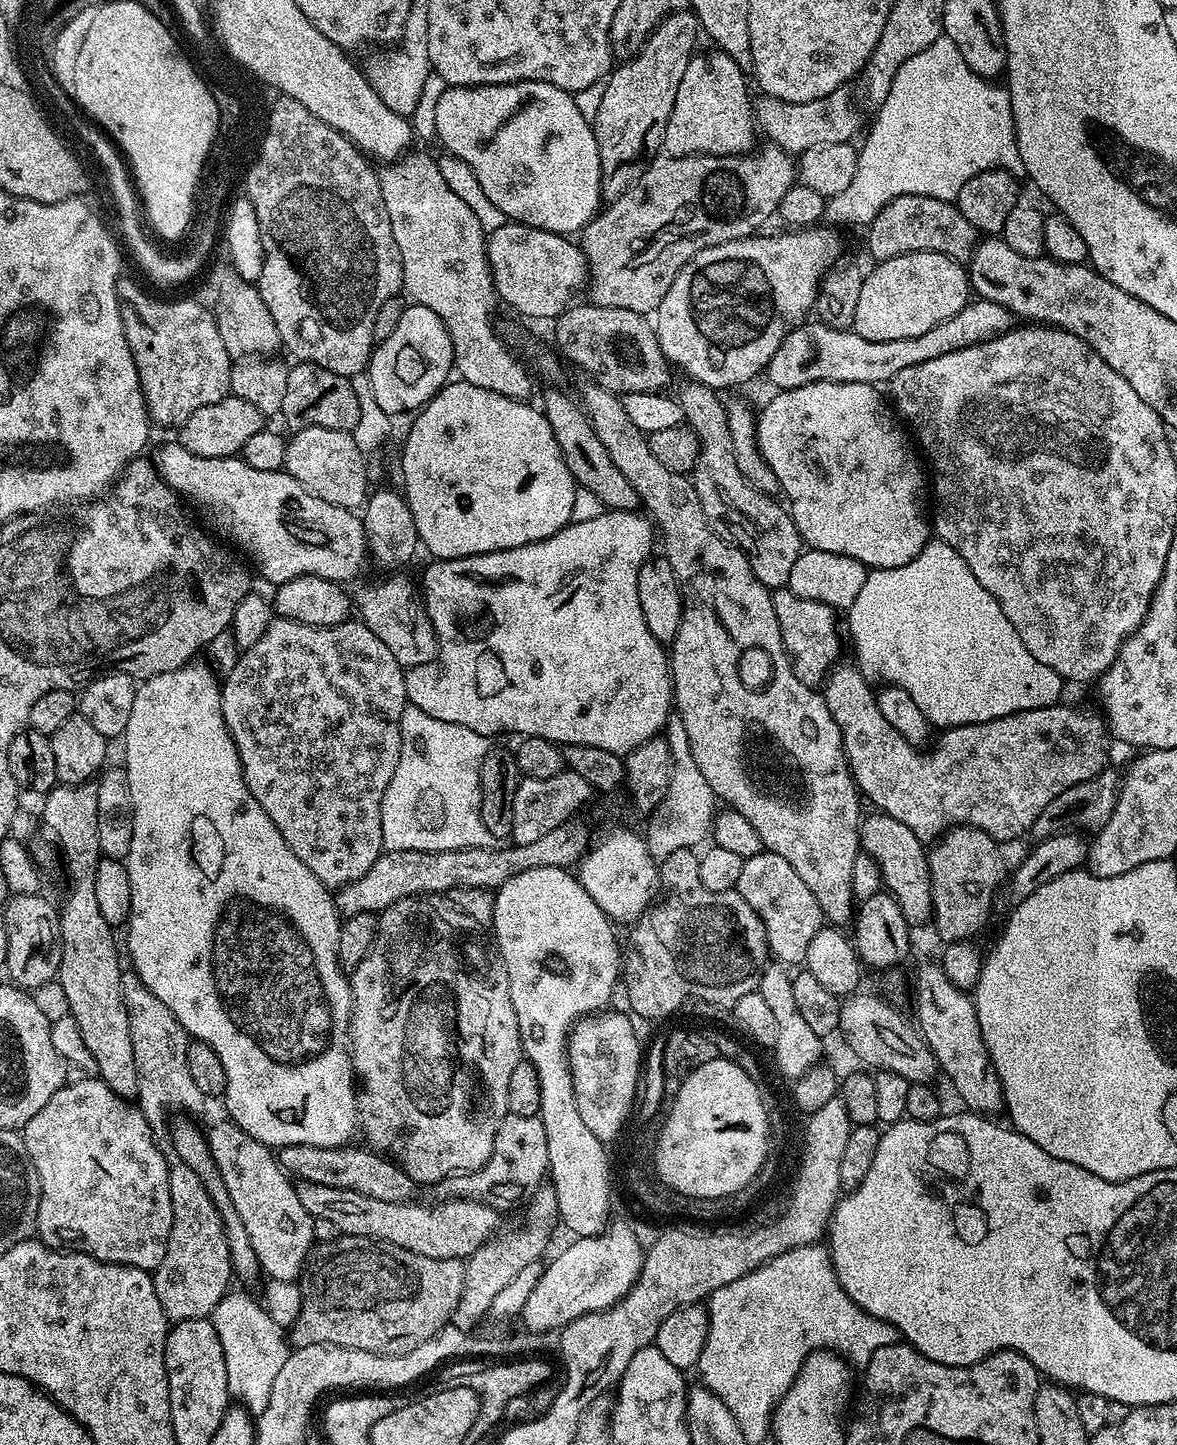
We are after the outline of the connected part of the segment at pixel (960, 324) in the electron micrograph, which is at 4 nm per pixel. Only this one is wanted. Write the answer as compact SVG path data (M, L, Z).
M976 298L968 307L958 310L954 318L950 318L945 324L934 326L926 334L918 334L918 338L913 340L870 342L861 338L854 330L834 330L819 322L805 322L786 334L782 346L778 346L776 356L770 358L766 377L768 376L776 390L801 388L815 380L891 382L897 372L910 370L912 364L930 362L930 358L950 353L953 348L965 348L982 340L992 340L1001 332L1009 331L1008 320L1010 321L1010 313L1000 308L998 302Z

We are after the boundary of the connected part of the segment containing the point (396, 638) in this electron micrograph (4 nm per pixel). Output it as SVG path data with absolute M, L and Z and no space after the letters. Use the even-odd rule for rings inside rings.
M392 574L389 580L381 582L377 588L364 588L355 593L354 604L360 613L359 619L384 643L398 658L400 667L407 670L414 666L422 666L436 659L438 641L432 619L424 608L421 593L412 584L407 584L400 575Z

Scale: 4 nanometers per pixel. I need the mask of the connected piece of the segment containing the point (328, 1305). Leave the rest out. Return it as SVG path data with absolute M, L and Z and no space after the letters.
M337 1235L335 1240L326 1240L317 1243L304 1261L304 1270L298 1281L301 1290L301 1313L290 1329L290 1340L296 1348L305 1348L311 1344L337 1344L343 1348L357 1348L358 1350L370 1350L387 1356L406 1354L414 1350L414 1346L422 1346L426 1338L434 1338L438 1330L442 1330L449 1323L458 1306L460 1292L464 1289L464 1265L463 1260L451 1260L450 1258L426 1258L422 1254L414 1254L410 1250L402 1250L402 1246L394 1246L385 1240L371 1240L361 1236Z

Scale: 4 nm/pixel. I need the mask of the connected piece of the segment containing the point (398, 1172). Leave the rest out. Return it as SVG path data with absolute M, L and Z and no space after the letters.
M299 1144L279 1149L278 1159L289 1177L300 1182L338 1186L346 1190L354 1190L358 1194L366 1194L370 1198L382 1198L382 1202L406 1204L413 1199L414 1181L405 1174L399 1164L393 1162L387 1155L373 1152L367 1147L356 1147L319 1148Z

